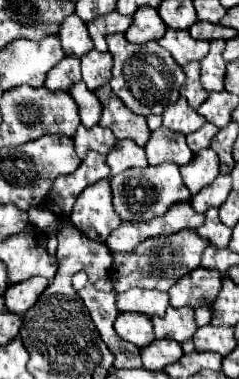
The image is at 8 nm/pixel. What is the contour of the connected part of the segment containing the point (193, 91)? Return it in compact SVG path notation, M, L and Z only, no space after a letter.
M191 61L183 67L187 79L185 79L185 85L181 89L181 95L187 99L187 103L191 105L191 109L197 109L203 99L207 97L207 91L203 89L203 85L199 83L199 63L197 61Z

